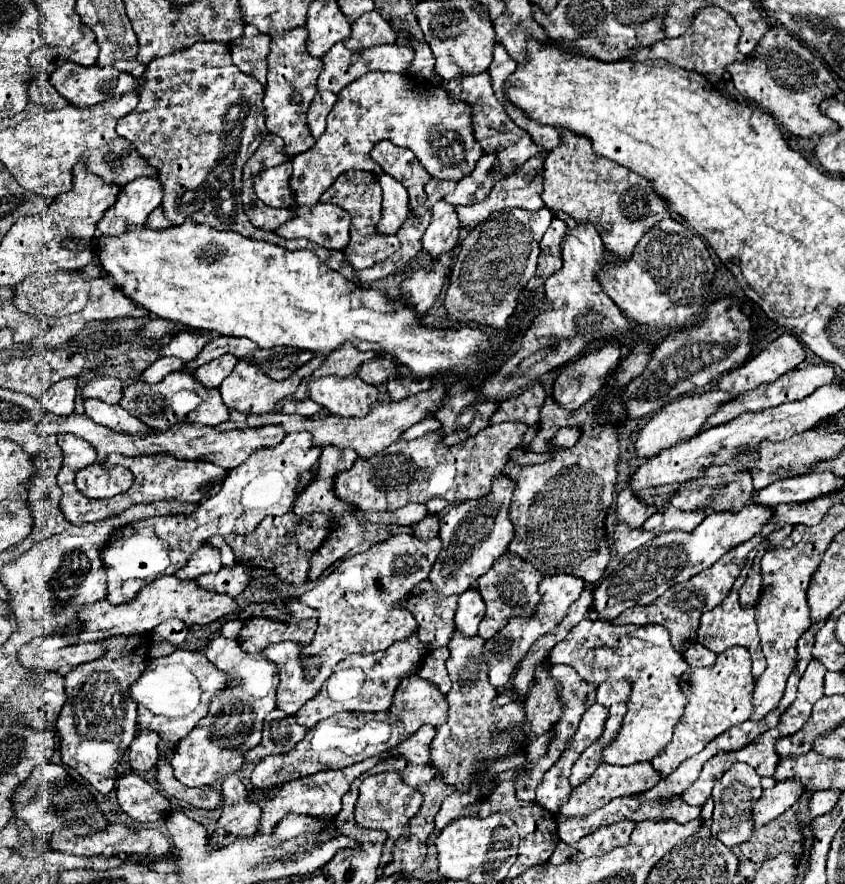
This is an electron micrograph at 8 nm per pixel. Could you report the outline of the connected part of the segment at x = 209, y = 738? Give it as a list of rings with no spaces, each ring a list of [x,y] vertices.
[[[214,637],[210,639],[206,645],[198,647],[196,651],[204,653],[204,657],[222,673],[228,675],[228,685],[218,691],[208,707],[208,715],[204,719],[200,719],[200,723],[184,737],[180,739],[180,743],[176,745],[174,757],[170,761],[172,769],[174,769],[174,777],[184,783],[186,787],[204,787],[204,785],[212,785],[220,779],[224,779],[226,775],[236,773],[242,763],[244,763],[244,753],[252,747],[256,747],[260,743],[260,735],[262,735],[262,723],[264,717],[276,709],[276,689],[278,689],[278,667],[268,661],[264,655],[256,653],[256,655],[248,655],[240,649],[238,641],[226,639],[226,637]]]

